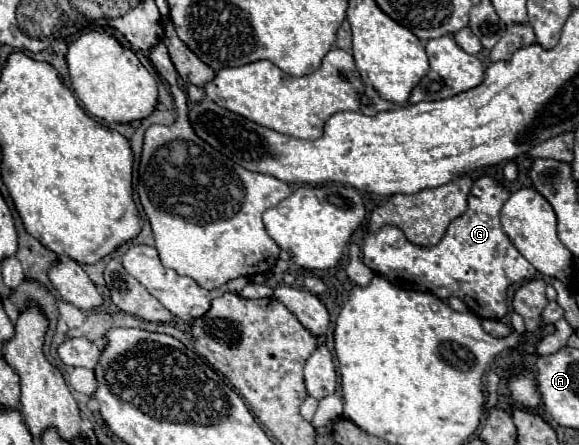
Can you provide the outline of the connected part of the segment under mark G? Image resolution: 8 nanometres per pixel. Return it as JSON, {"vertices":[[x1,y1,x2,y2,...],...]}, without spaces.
{"vertices":[[481,175,471,187,467,211,451,221,435,247,411,245,403,233,393,233,393,227,387,225,373,235,365,235,363,263,399,289,425,291,443,301,455,295,477,317,503,319,507,313,507,287,523,279,533,279,537,273,501,227,499,213,509,195,505,185]]}

